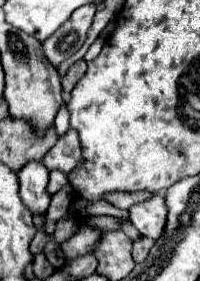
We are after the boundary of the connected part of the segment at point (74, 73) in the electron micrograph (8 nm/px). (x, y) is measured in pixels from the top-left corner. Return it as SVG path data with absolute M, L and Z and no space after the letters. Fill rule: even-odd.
M81 59L81 61L77 61L77 63L73 63L69 69L67 69L67 73L63 75L63 79L61 79L61 83L63 83L63 97L67 99L69 97L69 91L73 89L73 85L79 81L79 77L83 75L87 71L87 63Z

